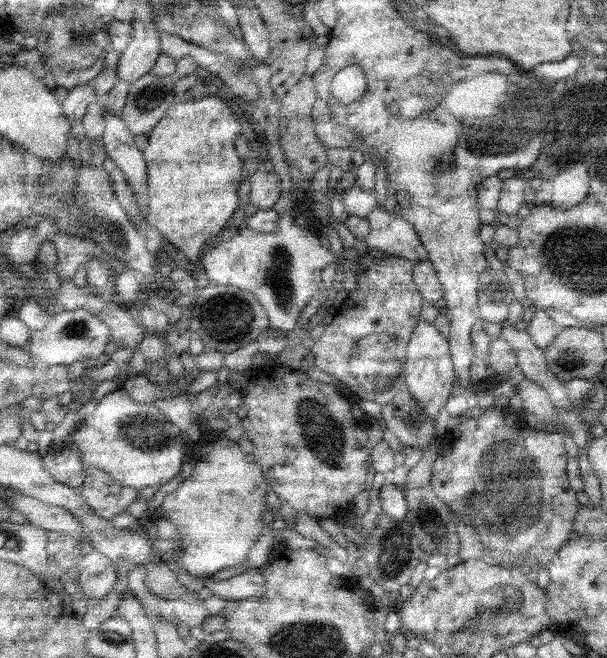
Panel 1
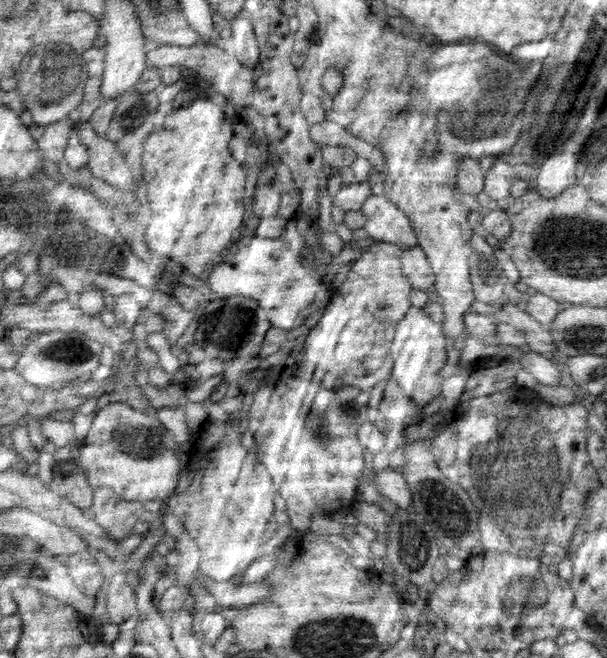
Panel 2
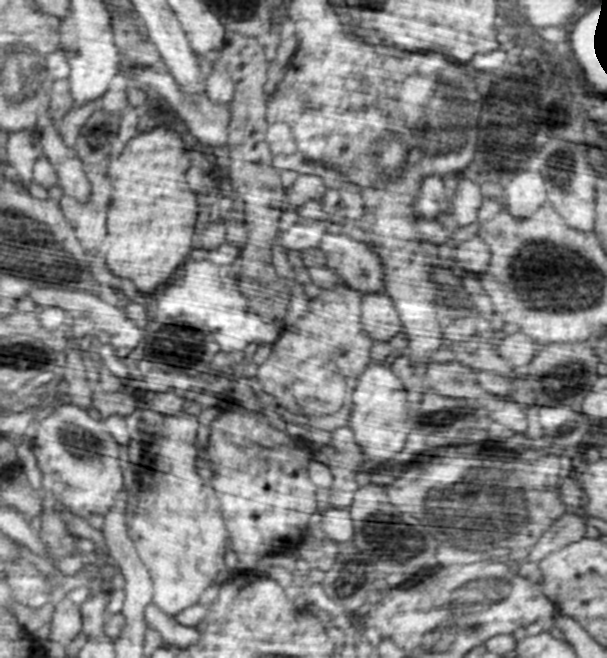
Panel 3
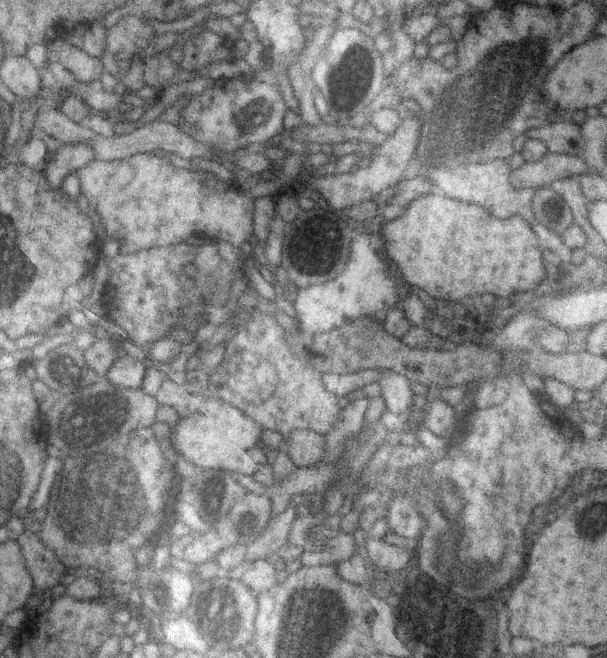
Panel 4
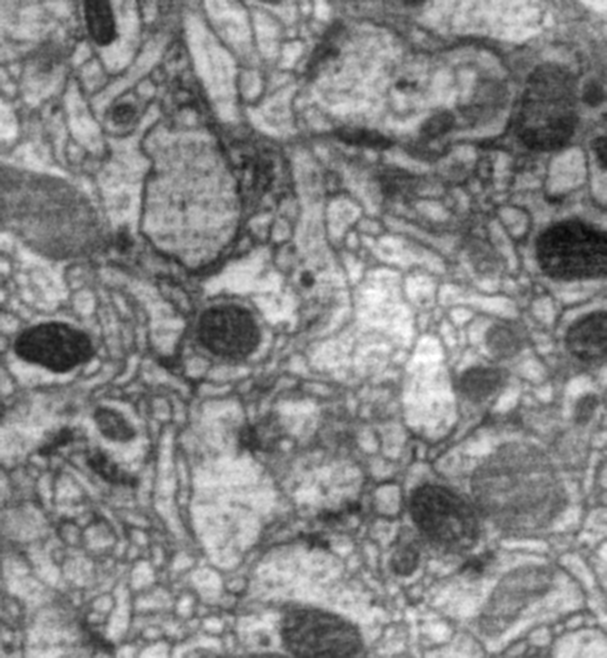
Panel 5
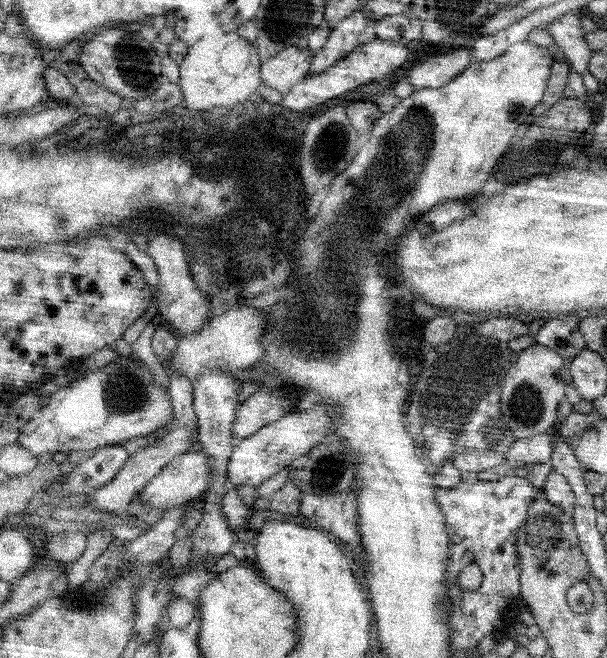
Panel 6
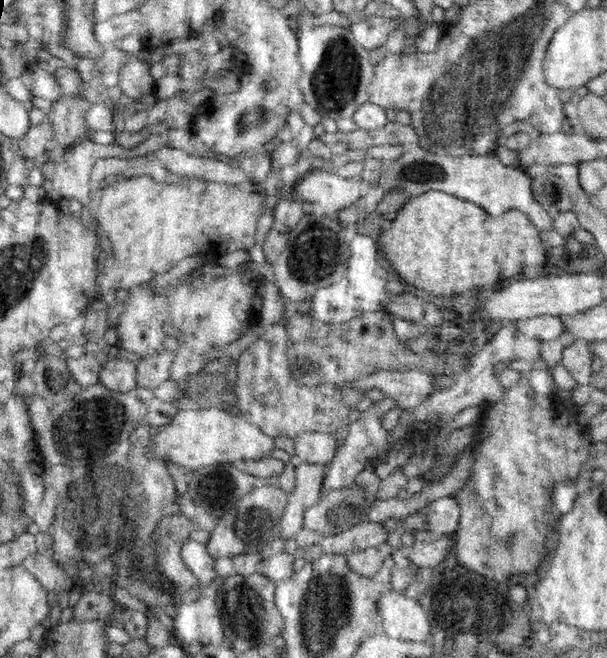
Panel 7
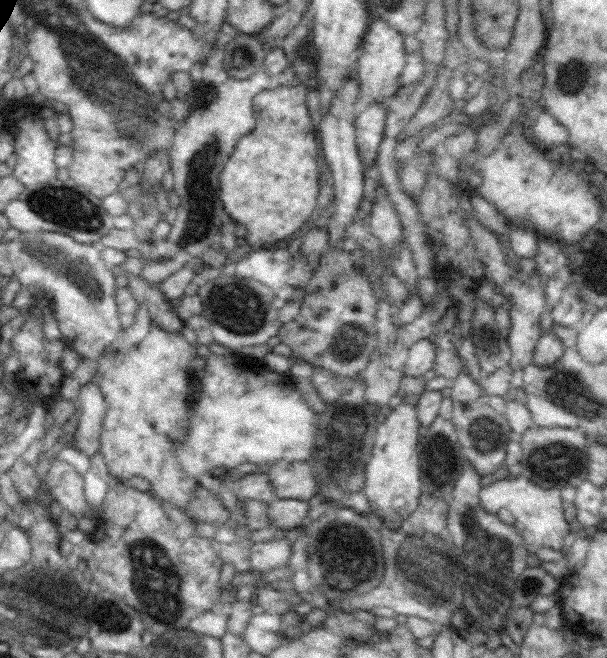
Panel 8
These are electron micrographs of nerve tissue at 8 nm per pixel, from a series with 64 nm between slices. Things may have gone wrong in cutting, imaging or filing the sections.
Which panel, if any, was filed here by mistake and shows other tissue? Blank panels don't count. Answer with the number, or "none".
6

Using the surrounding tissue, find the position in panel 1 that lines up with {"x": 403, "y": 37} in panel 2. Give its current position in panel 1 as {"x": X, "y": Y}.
{"x": 427, "y": 43}

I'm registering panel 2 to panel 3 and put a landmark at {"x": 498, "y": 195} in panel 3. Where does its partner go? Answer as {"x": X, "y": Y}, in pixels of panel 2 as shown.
{"x": 531, "y": 177}

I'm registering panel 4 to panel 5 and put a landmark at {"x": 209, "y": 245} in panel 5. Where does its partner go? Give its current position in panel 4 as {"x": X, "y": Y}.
{"x": 402, "y": 253}

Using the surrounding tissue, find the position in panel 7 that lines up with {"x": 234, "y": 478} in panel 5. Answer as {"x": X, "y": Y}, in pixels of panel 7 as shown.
{"x": 171, "y": 232}

